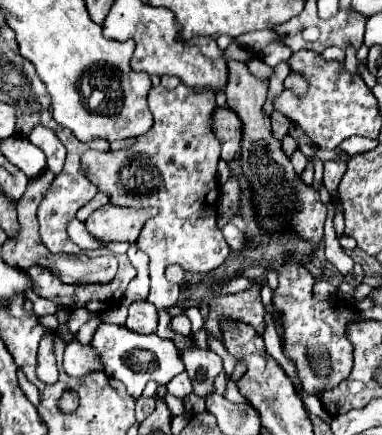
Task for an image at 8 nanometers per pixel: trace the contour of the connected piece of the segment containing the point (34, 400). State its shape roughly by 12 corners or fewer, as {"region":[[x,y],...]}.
{"region":[[20,367],[17,377],[20,388],[28,400],[38,406],[40,394],[28,381]]}

